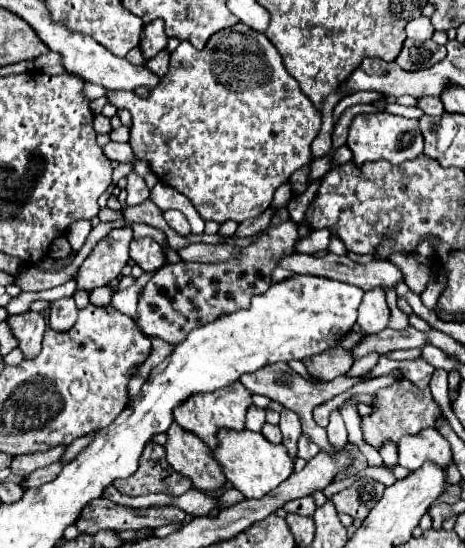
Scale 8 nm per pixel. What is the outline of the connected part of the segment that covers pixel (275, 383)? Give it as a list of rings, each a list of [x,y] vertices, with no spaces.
[[[272,364],[272,366],[266,366],[266,368],[260,368],[258,372],[252,372],[252,374],[246,374],[246,376],[240,376],[240,382],[246,386],[246,390],[250,390],[252,394],[262,394],[262,396],[268,396],[270,400],[276,400],[280,402],[284,408],[290,408],[292,412],[296,412],[300,416],[300,422],[302,422],[302,430],[304,434],[310,436],[310,440],[314,440],[320,450],[322,448],[332,448],[332,444],[328,442],[326,438],[326,430],[316,426],[316,422],[312,420],[312,410],[324,402],[328,402],[330,398],[334,398],[336,394],[352,388],[354,384],[358,384],[360,380],[358,378],[346,378],[346,376],[340,376],[336,380],[330,380],[330,382],[316,382],[316,384],[310,384],[306,382],[302,376],[298,376],[294,370],[288,368],[288,364]]]

